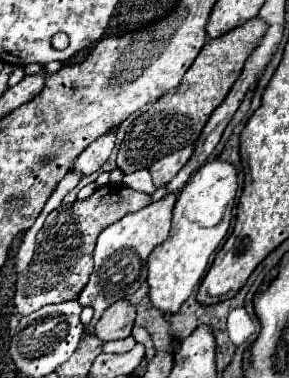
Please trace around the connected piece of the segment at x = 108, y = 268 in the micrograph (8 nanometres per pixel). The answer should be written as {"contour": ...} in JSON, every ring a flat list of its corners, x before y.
{"contour":[[166,195,160,201,136,211,134,215,126,215,126,219,112,223,98,235,96,249,92,253,94,271,90,275,90,283,84,287,82,295,78,297,78,303,82,307,94,309,94,321,98,321,104,309,108,309,112,303,134,295,140,289,140,285,146,281,148,255,152,253,154,247,158,247,168,237,174,203,176,203,176,195]]}

